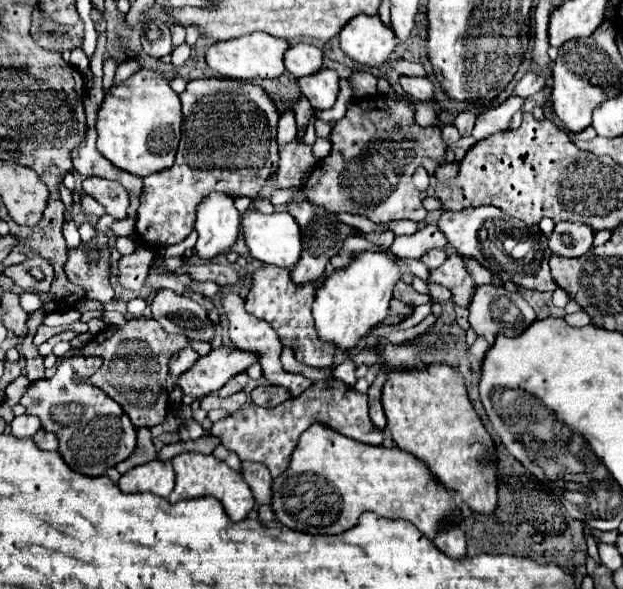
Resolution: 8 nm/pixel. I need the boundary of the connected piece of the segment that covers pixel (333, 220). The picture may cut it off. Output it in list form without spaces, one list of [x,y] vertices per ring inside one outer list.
[[[293,201],[289,203],[289,213],[295,217],[295,221],[301,227],[303,233],[303,253],[301,259],[297,261],[297,265],[291,269],[291,279],[295,283],[315,283],[323,277],[325,271],[325,263],[337,255],[337,251],[341,249],[341,243],[347,235],[353,235],[355,229],[343,225],[337,221],[337,217],[333,213],[327,213],[325,209],[311,205],[309,201]]]

